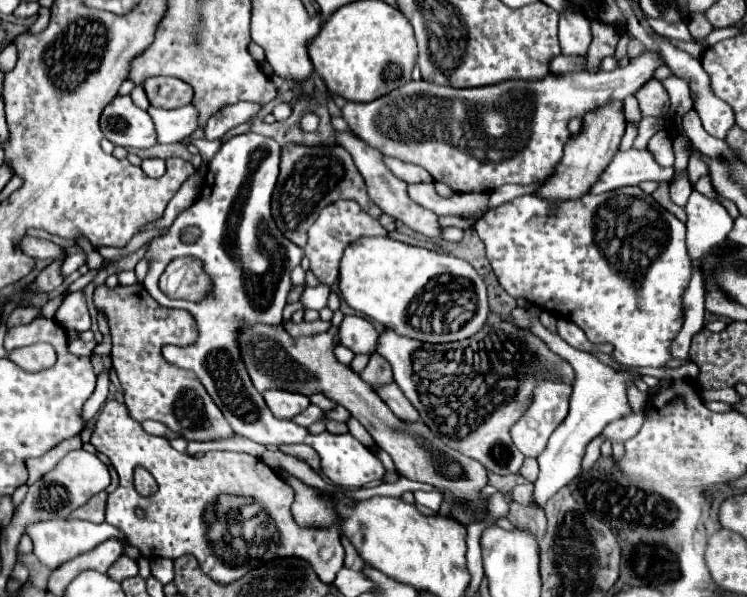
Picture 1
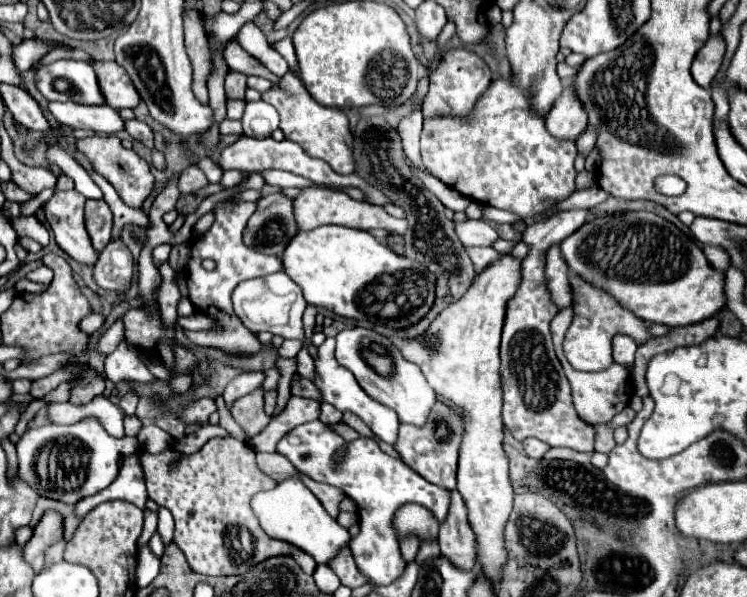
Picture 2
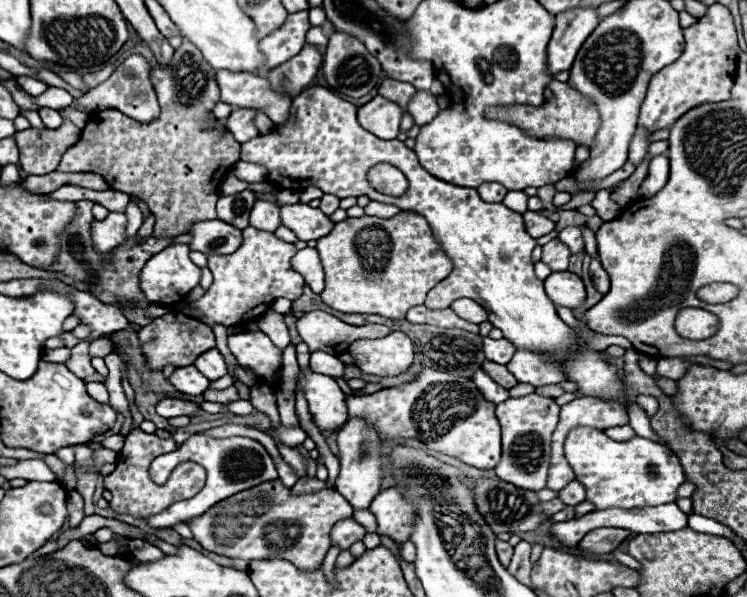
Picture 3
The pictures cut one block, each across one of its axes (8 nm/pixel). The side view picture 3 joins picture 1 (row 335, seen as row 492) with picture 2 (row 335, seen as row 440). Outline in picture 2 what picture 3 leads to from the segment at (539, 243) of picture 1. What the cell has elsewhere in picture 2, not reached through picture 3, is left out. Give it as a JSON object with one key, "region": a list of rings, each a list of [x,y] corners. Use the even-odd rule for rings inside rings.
{"region":[[[570,274],[570,284],[574,290],[574,320],[566,332],[564,338],[564,354],[568,358],[568,362],[576,368],[576,370],[606,370],[614,364],[612,358],[612,338],[616,334],[626,334],[630,336],[638,346],[646,344],[652,334],[652,322],[642,322],[642,318],[630,314],[630,310],[626,310],[624,306],[620,306],[616,302],[616,298],[612,298],[612,294],[608,294],[606,290],[586,284],[584,278]]]}

